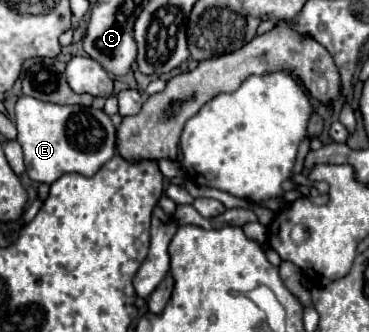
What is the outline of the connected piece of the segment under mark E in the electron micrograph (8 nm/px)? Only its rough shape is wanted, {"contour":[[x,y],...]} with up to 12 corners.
{"contour":[[22,95],[16,129],[32,181],[92,177],[116,155],[102,109]]}

